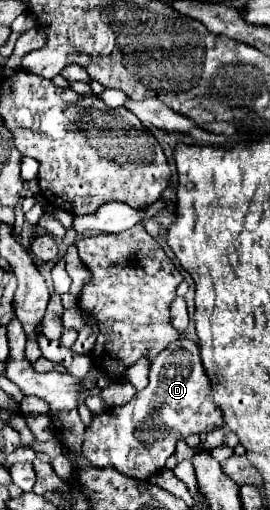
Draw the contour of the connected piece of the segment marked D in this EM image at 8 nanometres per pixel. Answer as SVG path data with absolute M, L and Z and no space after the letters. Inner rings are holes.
M184 338L166 346L152 360L148 378L148 386L128 404L107 408L92 418L82 446L82 456L86 456L90 466L114 468L130 478L148 480L164 468L184 434L206 434L224 426L222 412L210 396L210 380L204 374L196 342Z

